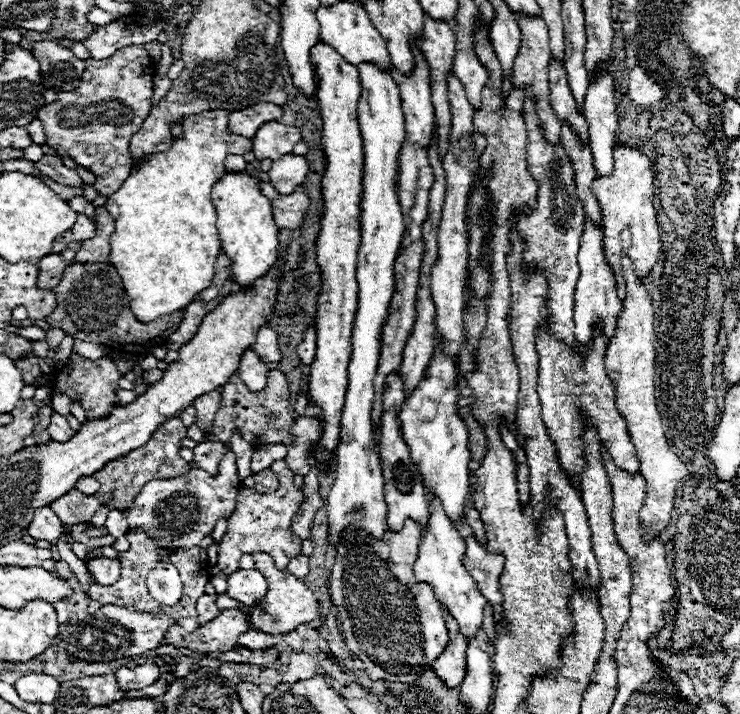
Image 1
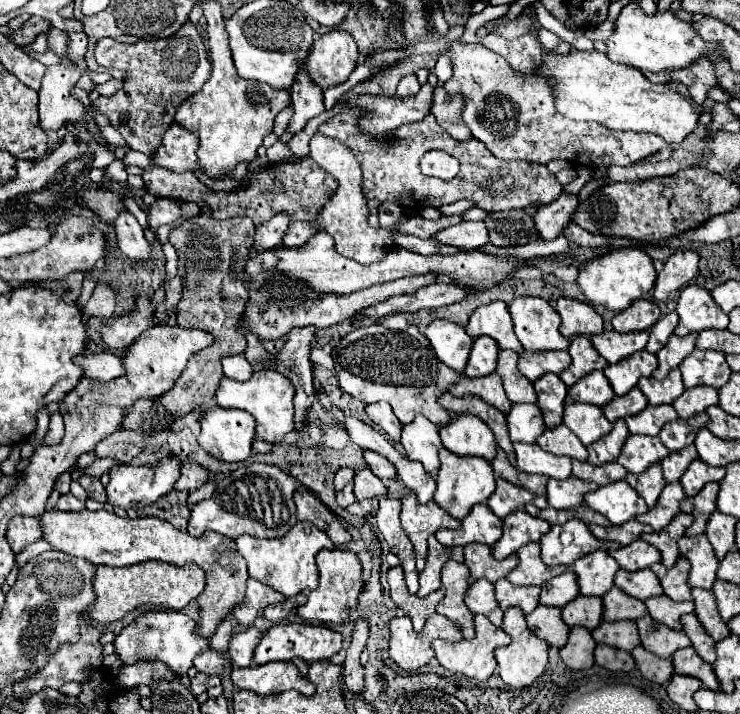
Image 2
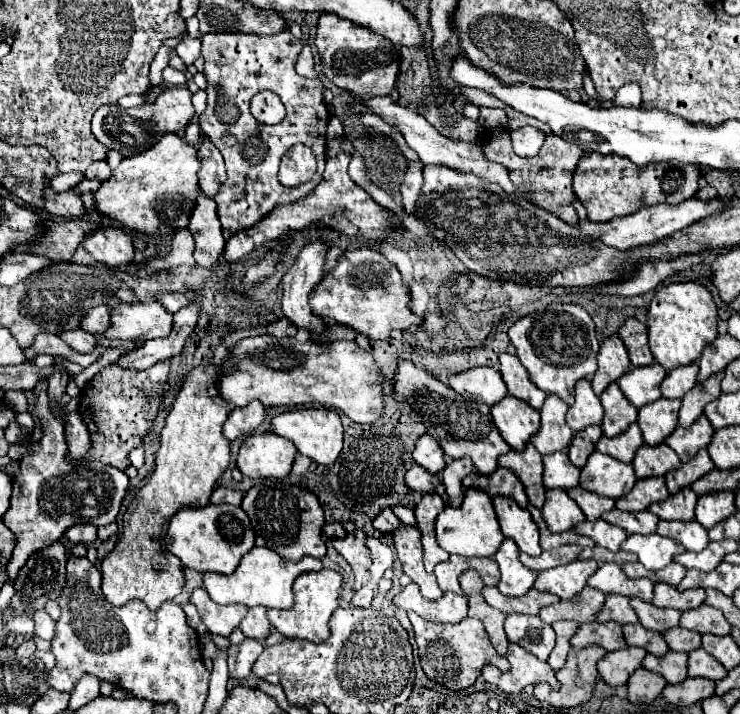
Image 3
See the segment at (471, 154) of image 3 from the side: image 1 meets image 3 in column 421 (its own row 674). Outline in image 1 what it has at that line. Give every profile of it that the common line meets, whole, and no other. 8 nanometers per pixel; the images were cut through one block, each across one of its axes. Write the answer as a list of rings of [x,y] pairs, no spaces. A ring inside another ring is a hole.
[[[142,664],[142,666],[134,666],[134,668],[122,666],[116,670],[118,686],[124,692],[142,690],[142,688],[154,684],[158,678],[160,678],[160,668],[156,664]]]

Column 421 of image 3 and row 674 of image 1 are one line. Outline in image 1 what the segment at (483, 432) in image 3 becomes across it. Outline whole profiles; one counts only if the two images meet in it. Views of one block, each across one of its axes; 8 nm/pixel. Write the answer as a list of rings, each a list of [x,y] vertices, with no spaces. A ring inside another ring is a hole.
[[[406,520],[400,532],[386,530],[380,540],[372,538],[372,534],[364,532],[362,528],[350,524],[346,528],[344,540],[336,548],[336,558],[330,568],[330,598],[342,622],[340,632],[348,650],[366,664],[370,680],[374,682],[412,682],[418,672],[432,666],[432,662],[448,644],[448,630],[442,618],[442,606],[436,600],[432,586],[418,582],[412,572],[412,566],[418,558],[420,534],[422,526],[414,520]]]

